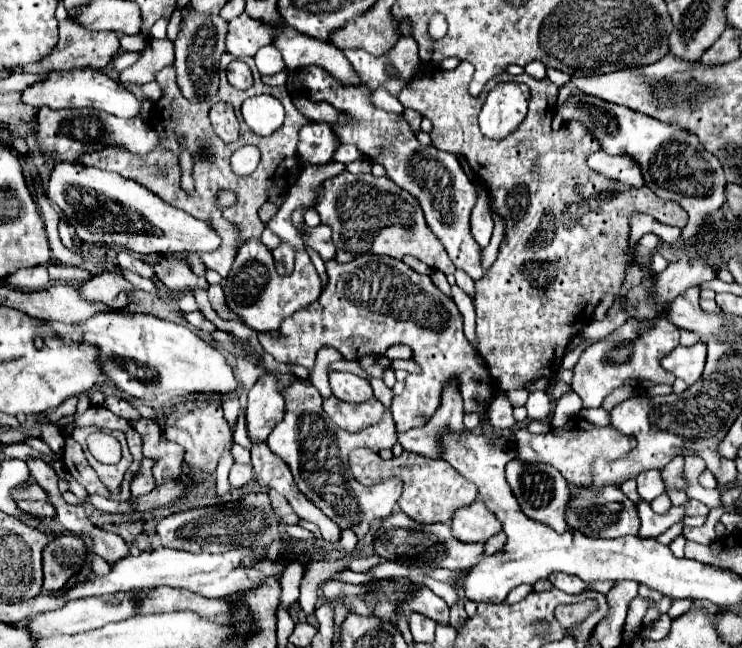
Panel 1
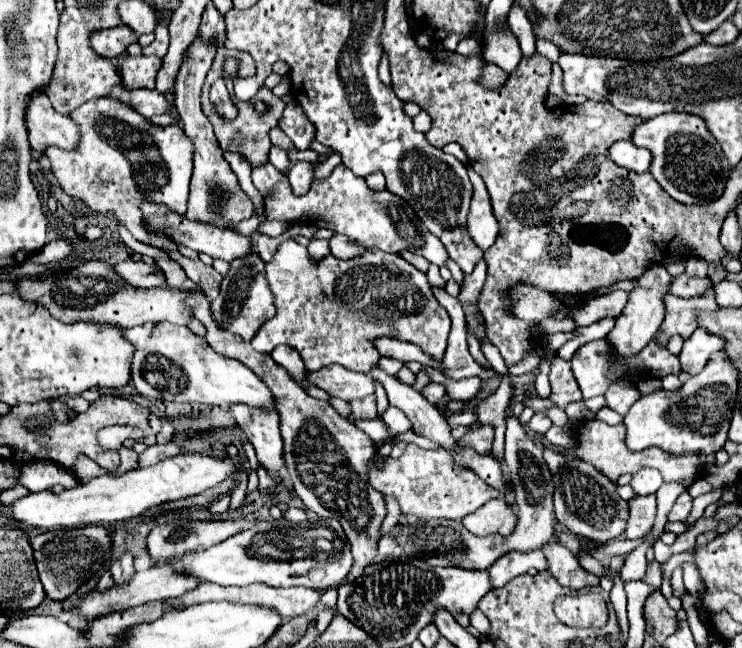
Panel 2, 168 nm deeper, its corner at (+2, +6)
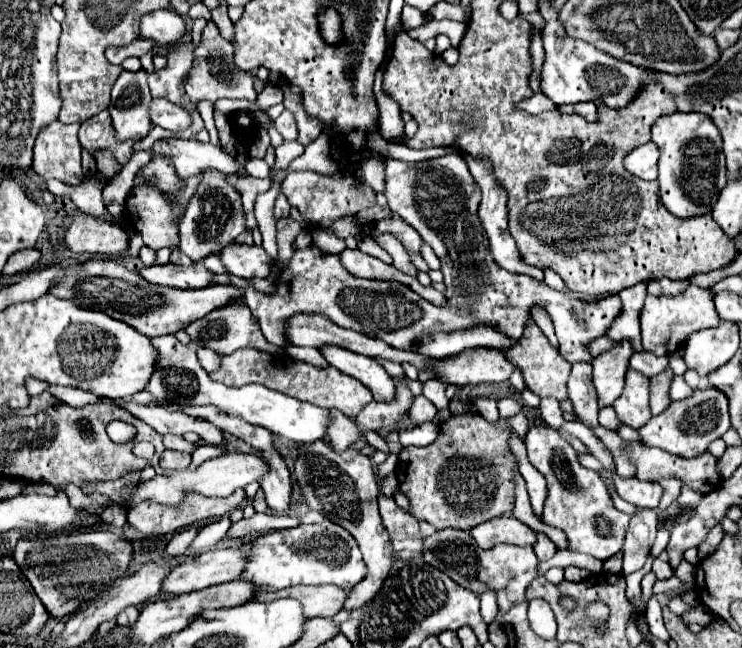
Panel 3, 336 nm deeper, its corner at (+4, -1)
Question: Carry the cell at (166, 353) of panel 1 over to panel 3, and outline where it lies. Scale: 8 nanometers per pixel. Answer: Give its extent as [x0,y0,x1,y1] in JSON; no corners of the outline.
[146,336,328,442]

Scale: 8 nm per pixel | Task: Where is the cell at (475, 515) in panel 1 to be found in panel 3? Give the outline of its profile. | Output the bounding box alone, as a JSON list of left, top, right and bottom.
[470,514,536,548]

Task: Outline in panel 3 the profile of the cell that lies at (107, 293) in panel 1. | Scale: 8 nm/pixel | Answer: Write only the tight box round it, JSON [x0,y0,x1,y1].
[138,262,212,288]

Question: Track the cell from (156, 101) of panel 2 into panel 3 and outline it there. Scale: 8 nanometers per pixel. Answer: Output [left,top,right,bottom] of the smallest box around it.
[150,98,190,132]

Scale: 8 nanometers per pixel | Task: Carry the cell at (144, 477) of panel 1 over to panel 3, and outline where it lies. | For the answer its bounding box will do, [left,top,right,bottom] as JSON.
[160,450,192,470]

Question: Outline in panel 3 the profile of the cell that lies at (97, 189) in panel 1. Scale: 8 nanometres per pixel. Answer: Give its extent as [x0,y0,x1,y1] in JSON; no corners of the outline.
[218,242,272,278]

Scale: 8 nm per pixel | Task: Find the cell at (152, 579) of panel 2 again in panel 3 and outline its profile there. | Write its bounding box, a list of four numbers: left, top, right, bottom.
[160,540,248,596]

